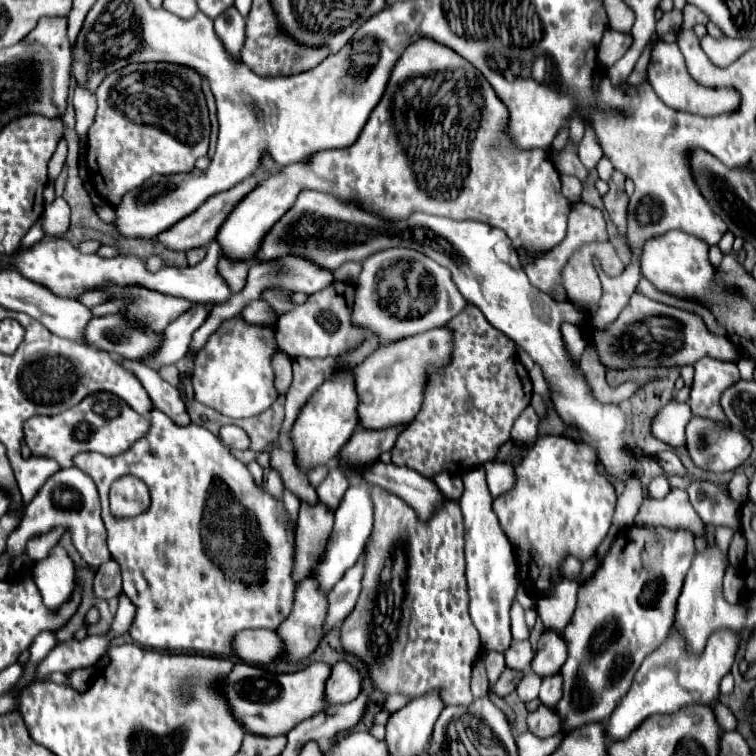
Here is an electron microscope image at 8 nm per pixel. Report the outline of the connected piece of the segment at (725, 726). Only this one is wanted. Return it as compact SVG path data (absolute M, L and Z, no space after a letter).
M717 702L714 705L714 713L720 727L725 731L733 731L737 726L737 718L725 705Z

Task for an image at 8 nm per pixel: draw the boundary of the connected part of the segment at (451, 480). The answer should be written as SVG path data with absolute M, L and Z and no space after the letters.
M439 474L435 478L437 486L441 488L441 492L453 500L459 500L461 494L463 494L463 482L459 476L453 476L453 474Z

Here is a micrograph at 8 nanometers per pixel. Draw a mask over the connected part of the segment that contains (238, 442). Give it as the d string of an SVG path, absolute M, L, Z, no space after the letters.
M229 424L229 426L223 426L221 428L221 438L225 442L225 446L233 448L233 450L247 450L251 446L251 440L249 440L249 434L235 426L235 424Z

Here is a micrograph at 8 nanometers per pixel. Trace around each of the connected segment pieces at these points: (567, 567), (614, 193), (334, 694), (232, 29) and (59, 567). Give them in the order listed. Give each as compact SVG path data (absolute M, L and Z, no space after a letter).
M569 556L565 562L563 562L563 577L565 578L579 578L581 576L581 570L583 570L583 564L581 564L581 560L577 560L577 558L573 558L573 556Z
M615 170L611 174L611 180L609 180L609 192L603 196L603 202L605 202L605 208L611 216L611 220L615 222L615 226L619 228L619 232L625 236L625 228L627 228L627 222L625 222L625 214L627 214L627 194L625 194L625 188L623 188L623 182L625 182L625 176Z
M339 662L333 666L327 684L325 684L325 702L333 704L347 704L355 700L361 692L361 676L355 668L347 662Z
M229 6L215 18L215 32L221 38L225 50L235 62L241 62L241 48L245 44L245 18L235 6Z
M55 548L53 554L45 558L45 562L35 562L33 580L41 590L43 604L55 612L73 596L75 566L63 548Z

